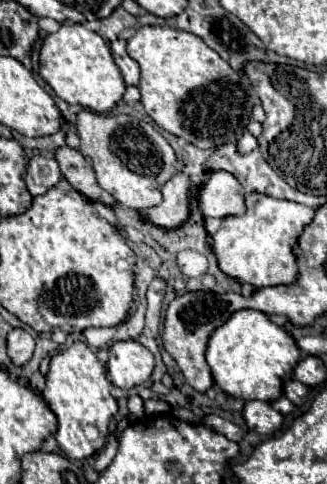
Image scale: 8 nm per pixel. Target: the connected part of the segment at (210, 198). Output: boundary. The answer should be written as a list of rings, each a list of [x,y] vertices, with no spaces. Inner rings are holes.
[[[225,170],[211,172],[207,184],[201,190],[201,206],[203,214],[211,218],[241,216],[245,214],[243,186],[233,174]]]

